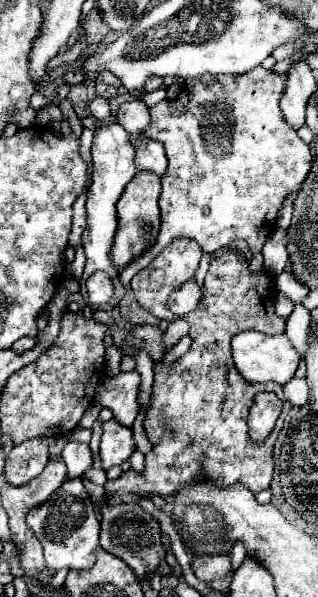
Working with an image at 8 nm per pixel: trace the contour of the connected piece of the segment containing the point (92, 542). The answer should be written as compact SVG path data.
M66 479L46 503L34 507L28 513L26 523L44 547L46 569L54 573L60 569L82 571L82 569L90 569L96 563L100 527L98 527L94 503L90 501L90 495L86 493L82 479Z

